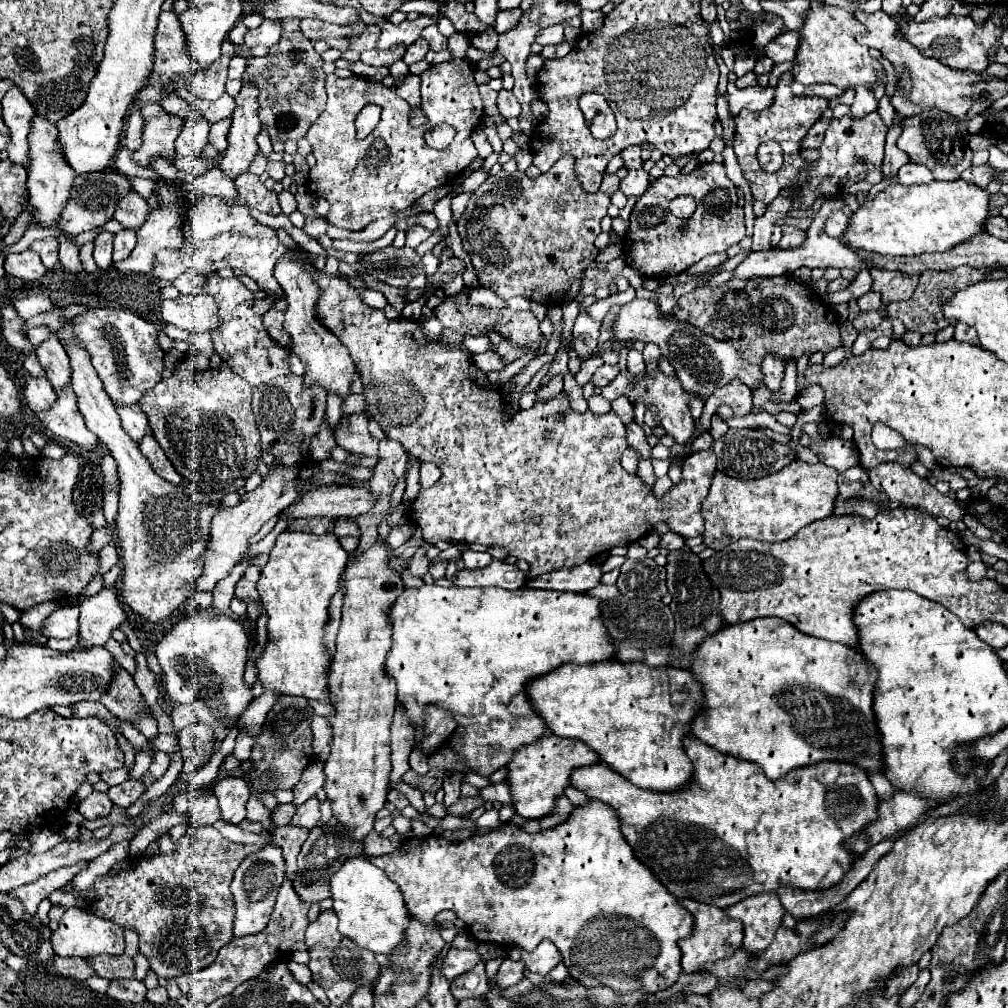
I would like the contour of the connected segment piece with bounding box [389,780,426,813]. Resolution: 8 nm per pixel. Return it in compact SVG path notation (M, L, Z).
M403 780L397 783L390 783L390 789L401 791L410 800L411 805L420 813L424 813L426 806L423 800L422 792L417 788L406 784Z

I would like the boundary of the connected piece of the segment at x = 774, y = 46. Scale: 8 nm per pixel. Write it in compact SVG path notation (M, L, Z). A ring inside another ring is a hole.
M790 30L786 34L782 32L778 38L774 38L766 46L766 56L772 58L776 64L788 62L788 60L794 60L798 46L800 46L800 32L798 30Z

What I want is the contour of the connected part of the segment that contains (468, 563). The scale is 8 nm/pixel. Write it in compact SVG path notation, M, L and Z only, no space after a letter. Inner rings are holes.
M464 550L462 554L464 566L466 568L482 568L492 562L492 556L488 552L474 552L474 550Z

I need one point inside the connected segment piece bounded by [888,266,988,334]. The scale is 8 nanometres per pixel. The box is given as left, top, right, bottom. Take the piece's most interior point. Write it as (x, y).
(922, 313)

